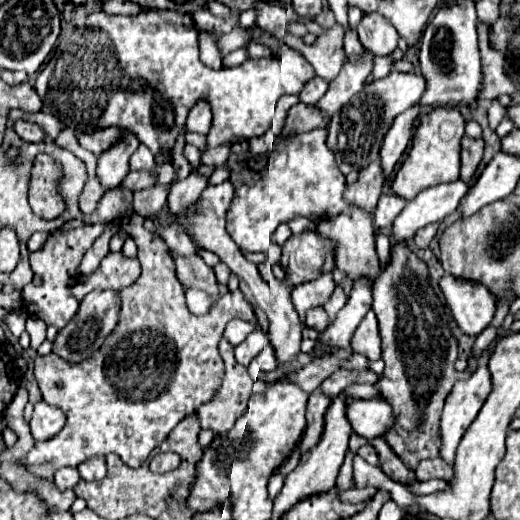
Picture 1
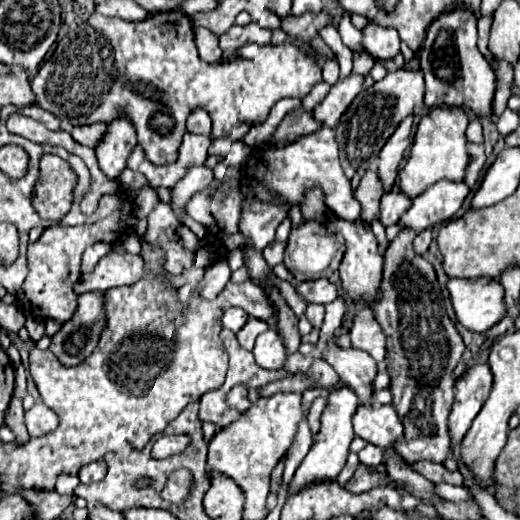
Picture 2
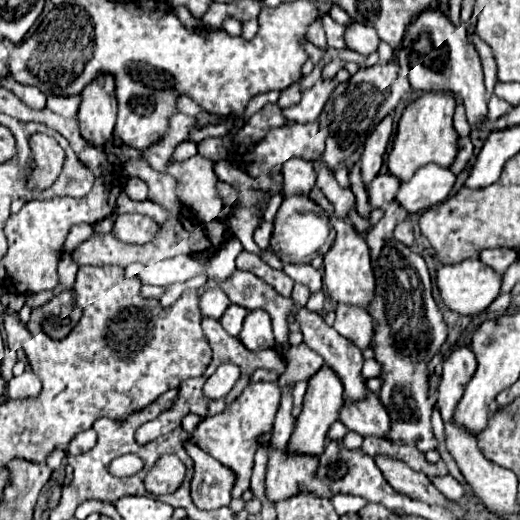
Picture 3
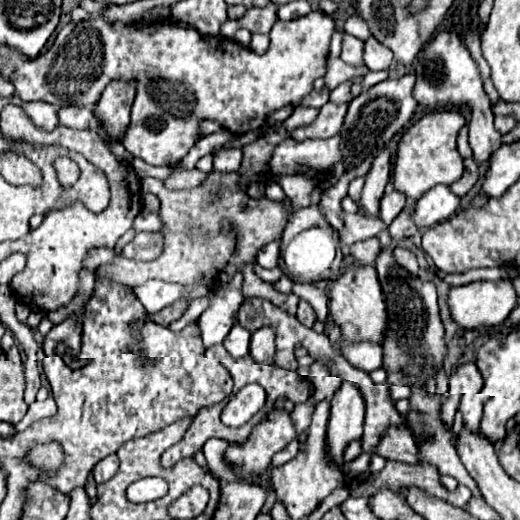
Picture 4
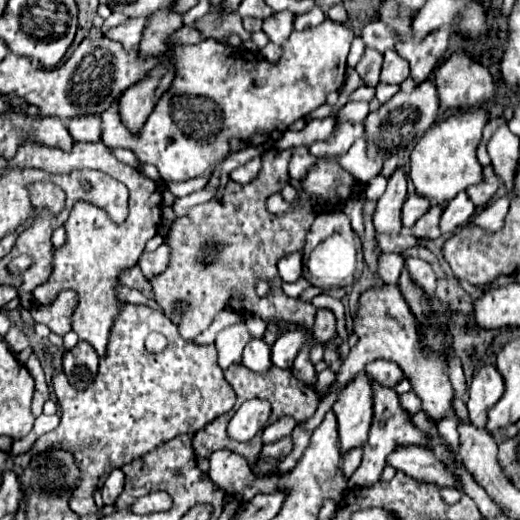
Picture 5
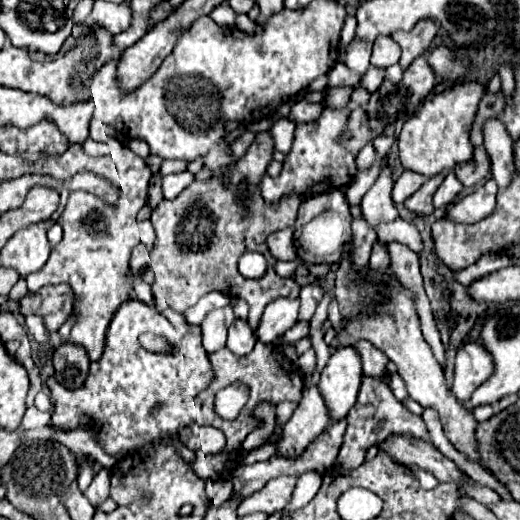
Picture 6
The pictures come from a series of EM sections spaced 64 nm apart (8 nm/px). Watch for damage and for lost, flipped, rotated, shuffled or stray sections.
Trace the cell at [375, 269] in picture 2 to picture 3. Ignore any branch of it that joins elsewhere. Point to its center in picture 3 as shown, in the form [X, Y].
[349, 279]

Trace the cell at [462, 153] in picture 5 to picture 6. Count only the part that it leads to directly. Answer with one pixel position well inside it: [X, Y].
[435, 138]

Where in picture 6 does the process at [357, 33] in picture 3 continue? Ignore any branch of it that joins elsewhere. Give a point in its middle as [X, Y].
[386, 52]

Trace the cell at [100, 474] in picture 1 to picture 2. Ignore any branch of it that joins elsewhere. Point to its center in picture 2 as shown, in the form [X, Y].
[95, 471]

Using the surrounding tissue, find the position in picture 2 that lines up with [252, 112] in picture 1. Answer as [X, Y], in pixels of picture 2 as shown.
[256, 97]

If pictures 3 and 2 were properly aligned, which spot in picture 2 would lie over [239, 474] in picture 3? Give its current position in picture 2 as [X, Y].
[257, 490]

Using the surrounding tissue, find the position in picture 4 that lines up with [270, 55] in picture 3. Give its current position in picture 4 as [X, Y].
[283, 70]

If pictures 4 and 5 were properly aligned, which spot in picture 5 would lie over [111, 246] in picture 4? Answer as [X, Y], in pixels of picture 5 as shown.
[130, 260]

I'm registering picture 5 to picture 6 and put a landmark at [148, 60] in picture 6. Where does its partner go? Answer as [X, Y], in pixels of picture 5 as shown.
[159, 84]

